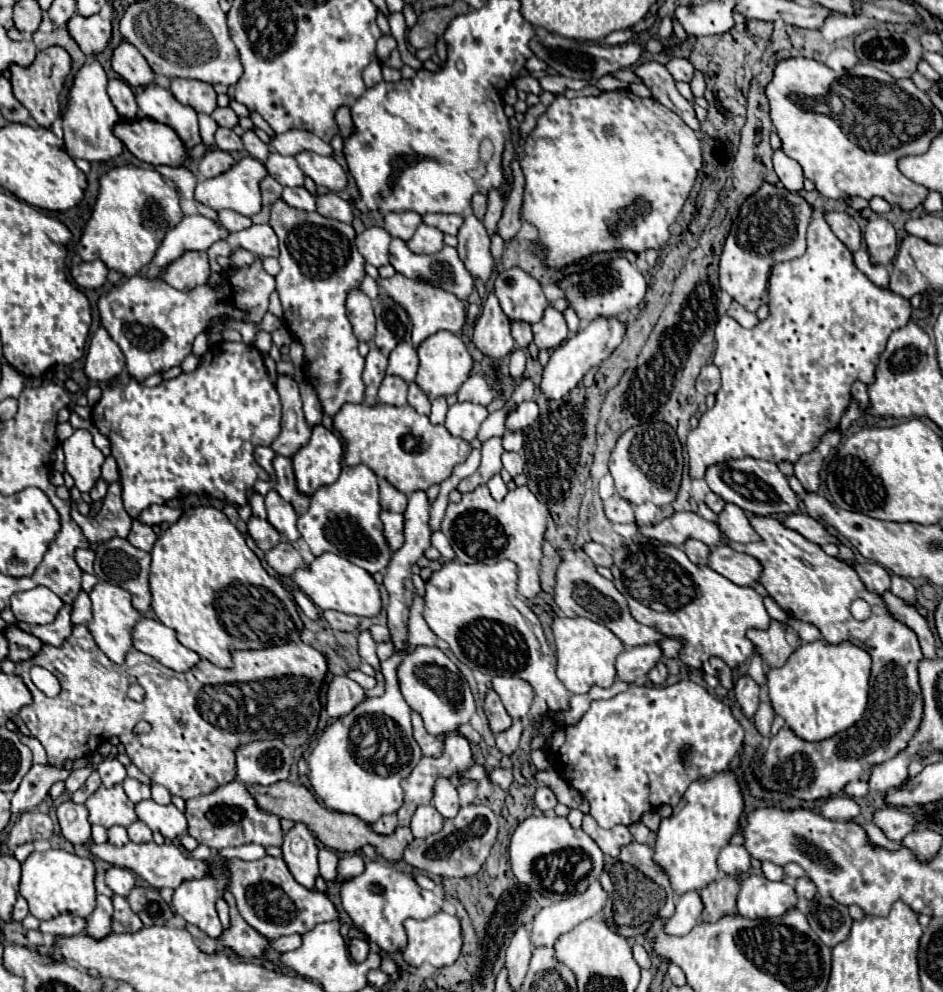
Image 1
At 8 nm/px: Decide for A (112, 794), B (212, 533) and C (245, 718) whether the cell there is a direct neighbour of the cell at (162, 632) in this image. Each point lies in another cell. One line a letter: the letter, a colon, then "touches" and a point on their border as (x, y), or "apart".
A: apart
B: touches (177, 636)
C: touches (163, 664)

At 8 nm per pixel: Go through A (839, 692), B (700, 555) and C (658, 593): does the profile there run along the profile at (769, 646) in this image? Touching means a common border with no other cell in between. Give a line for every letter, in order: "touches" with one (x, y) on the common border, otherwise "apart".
A: touches (784, 663)
B: apart
C: touches (755, 629)

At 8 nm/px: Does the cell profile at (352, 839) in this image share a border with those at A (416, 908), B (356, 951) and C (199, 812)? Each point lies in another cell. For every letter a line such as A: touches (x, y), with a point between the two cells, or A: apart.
A: touches (385, 860)
B: apart
C: touches (257, 804)

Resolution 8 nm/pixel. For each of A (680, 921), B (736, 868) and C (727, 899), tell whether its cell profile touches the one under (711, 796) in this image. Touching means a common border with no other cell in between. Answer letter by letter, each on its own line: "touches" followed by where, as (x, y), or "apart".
A: touches (687, 891)
B: touches (717, 858)
C: touches (710, 883)

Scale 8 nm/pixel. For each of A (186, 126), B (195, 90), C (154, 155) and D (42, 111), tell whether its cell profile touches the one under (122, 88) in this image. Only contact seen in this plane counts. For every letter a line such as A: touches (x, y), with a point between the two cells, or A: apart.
A: touches (137, 107)
B: apart
C: touches (129, 121)
D: apart

